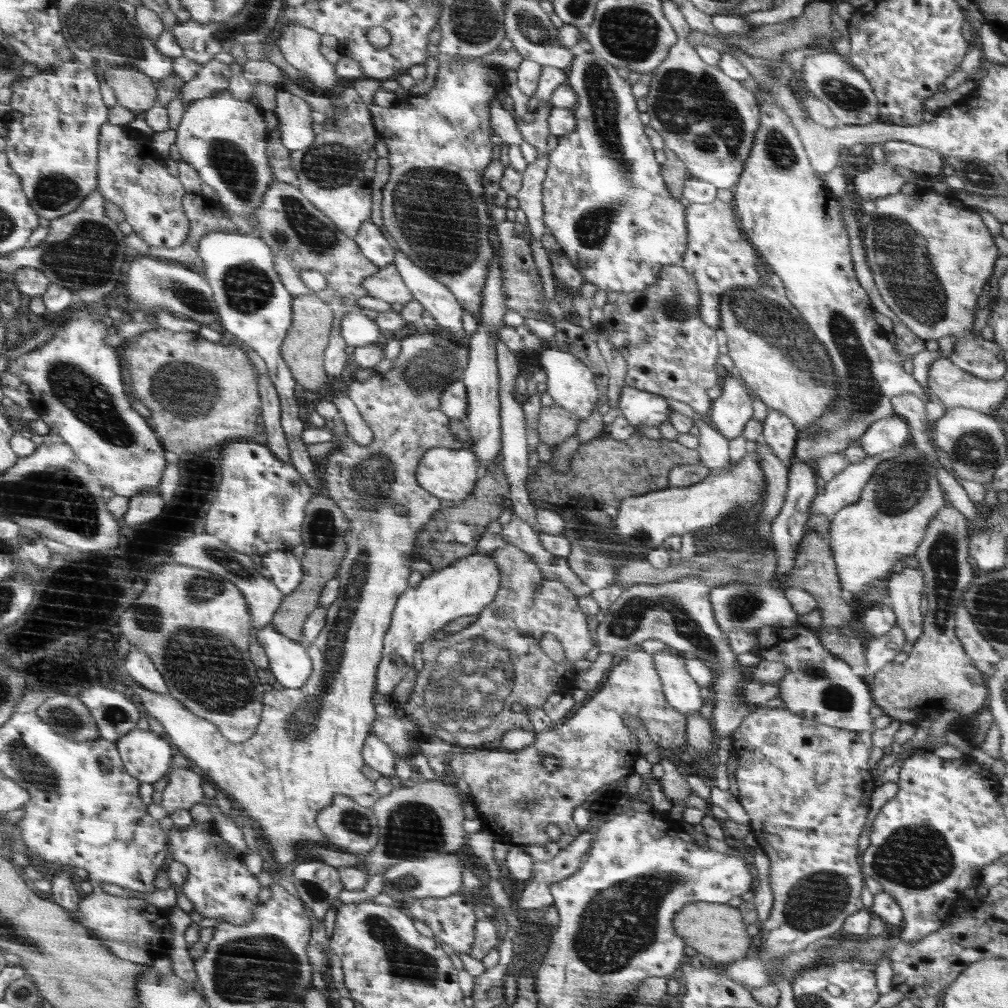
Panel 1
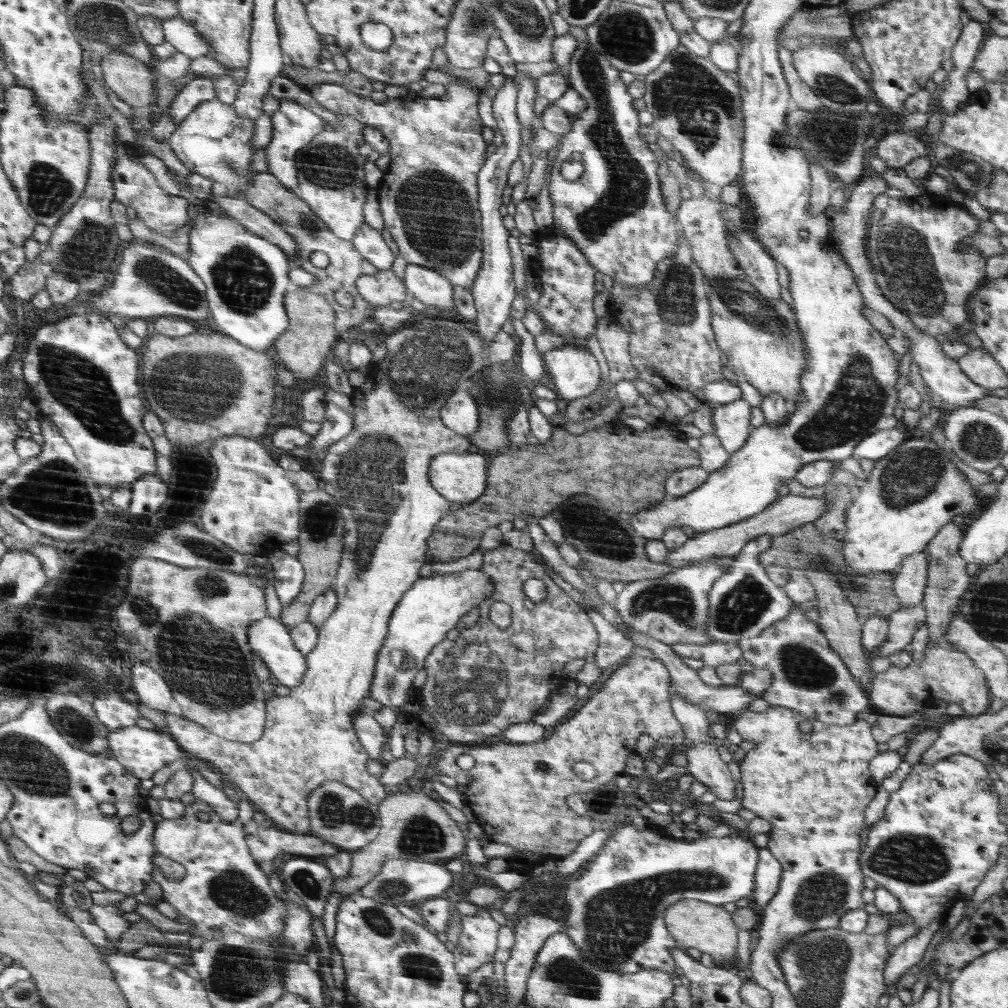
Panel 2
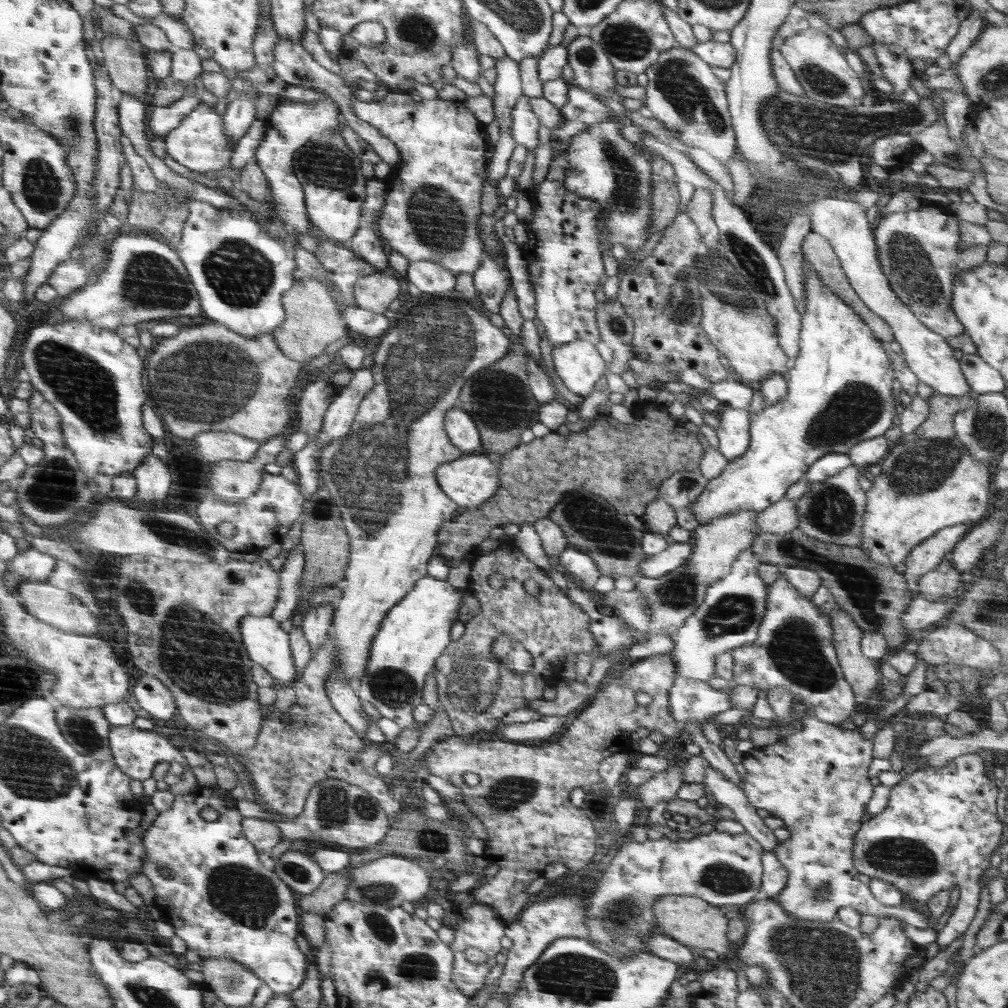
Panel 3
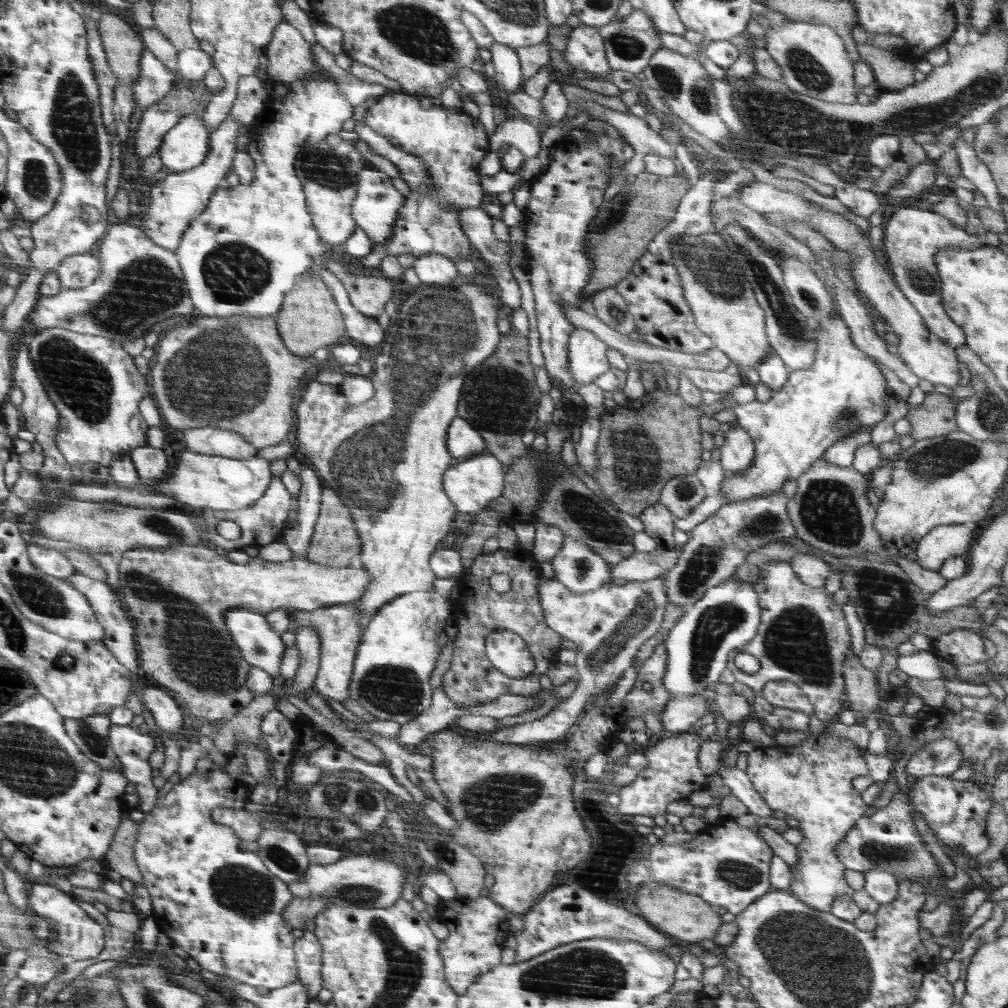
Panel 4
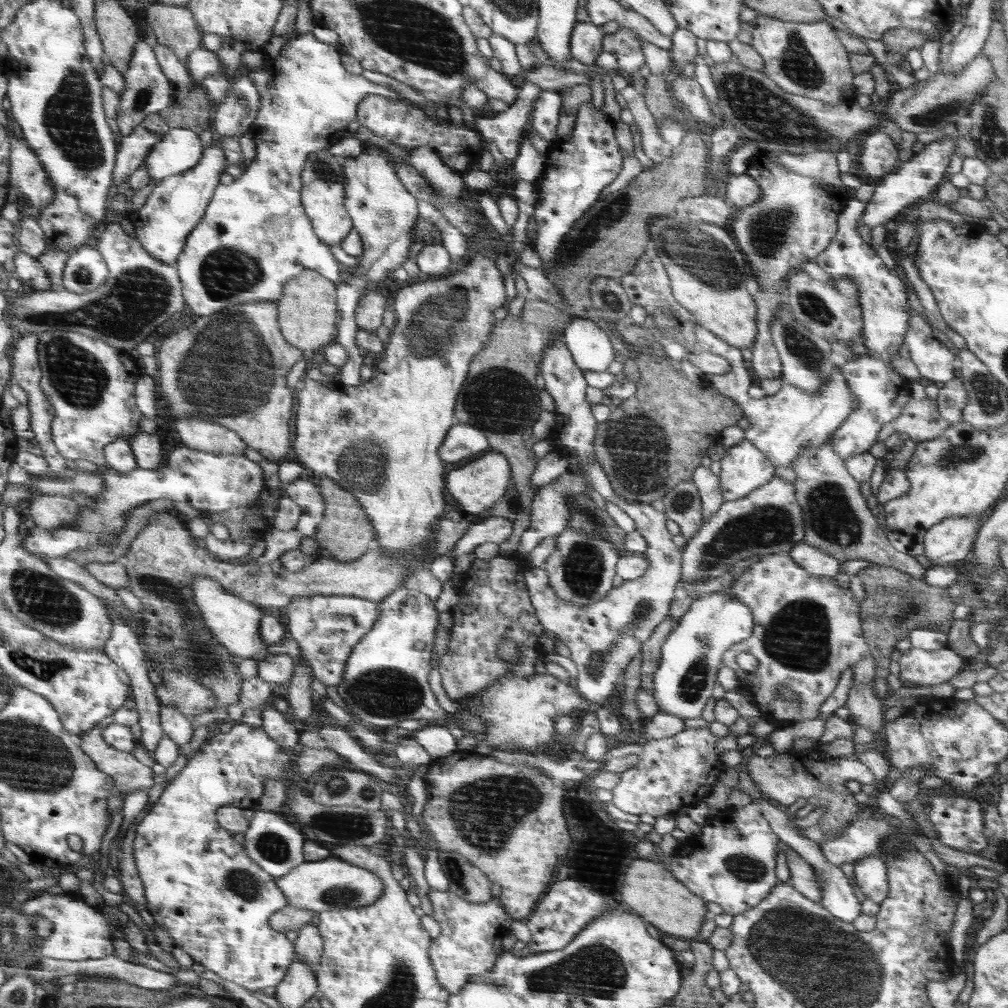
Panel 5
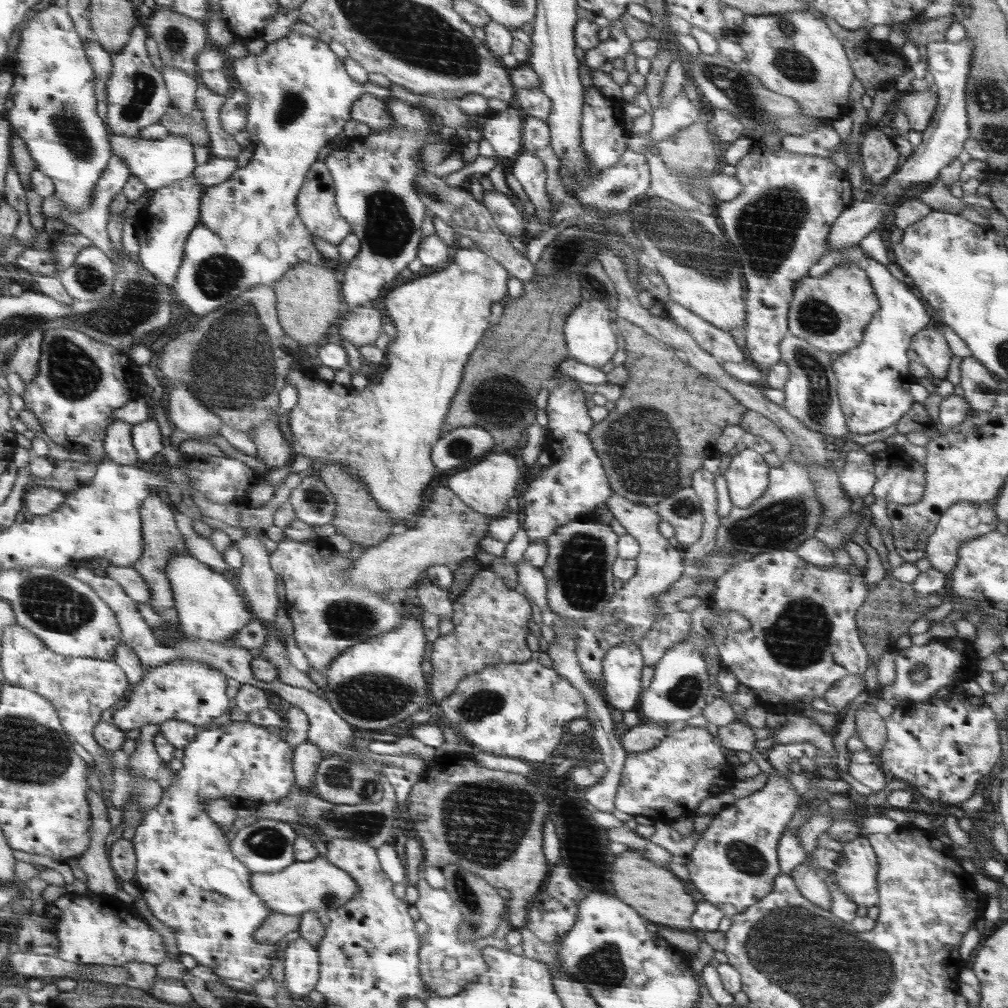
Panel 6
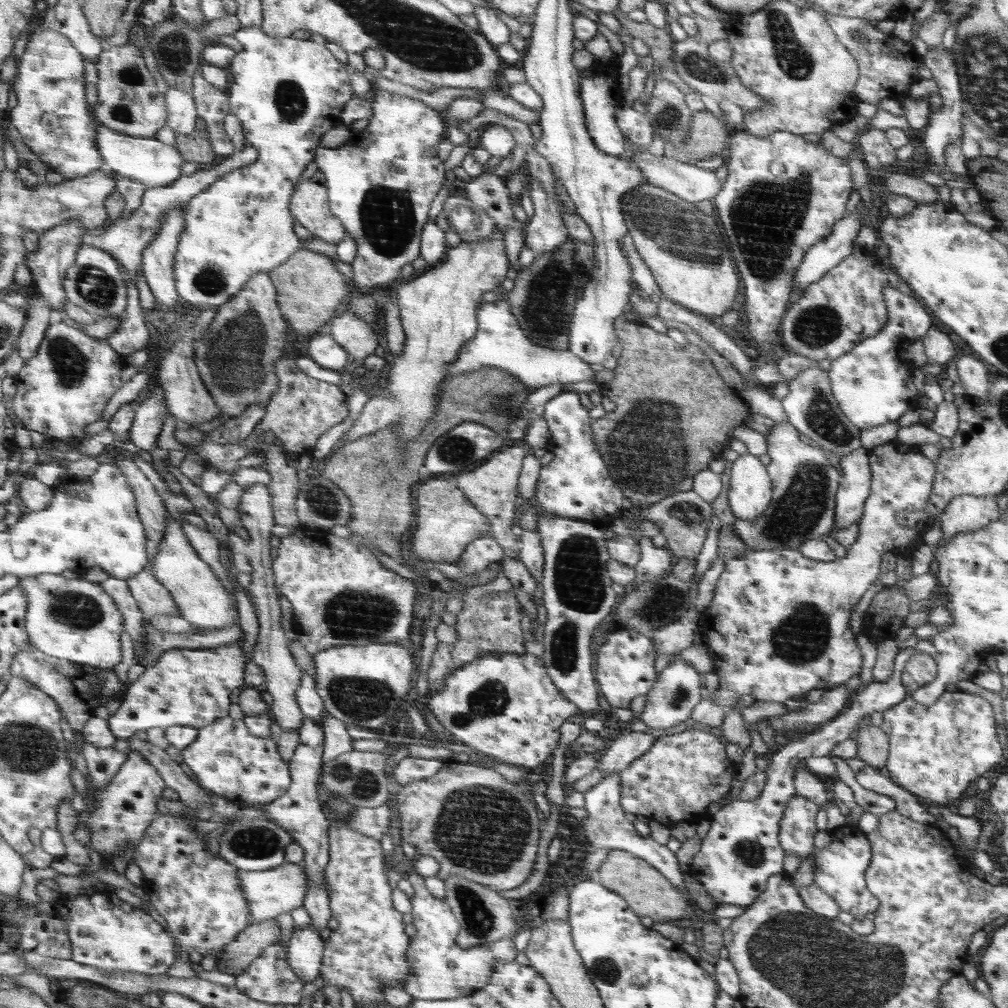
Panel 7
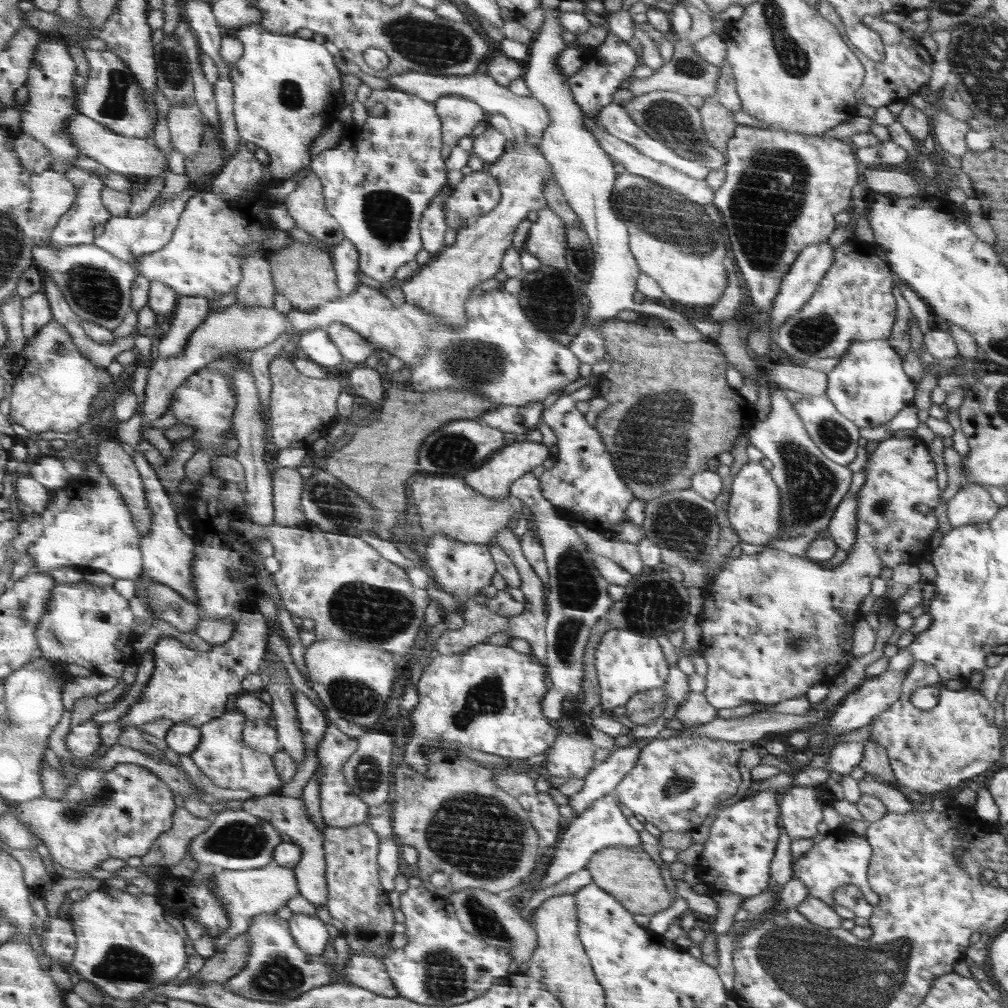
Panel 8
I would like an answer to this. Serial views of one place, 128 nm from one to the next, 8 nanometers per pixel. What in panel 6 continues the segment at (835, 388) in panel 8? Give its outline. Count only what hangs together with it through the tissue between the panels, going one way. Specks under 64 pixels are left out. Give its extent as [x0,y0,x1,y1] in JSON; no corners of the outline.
[809,245,932,435]

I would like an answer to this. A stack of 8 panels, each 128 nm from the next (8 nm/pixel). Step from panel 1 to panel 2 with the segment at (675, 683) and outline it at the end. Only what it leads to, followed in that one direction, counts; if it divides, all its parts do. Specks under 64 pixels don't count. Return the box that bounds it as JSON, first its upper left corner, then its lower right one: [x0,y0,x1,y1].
[671,691,710,743]

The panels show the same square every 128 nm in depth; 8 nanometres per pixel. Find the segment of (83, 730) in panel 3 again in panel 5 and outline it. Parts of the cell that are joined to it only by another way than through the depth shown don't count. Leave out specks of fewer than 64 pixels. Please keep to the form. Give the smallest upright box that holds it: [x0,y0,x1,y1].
[77,715,156,799]

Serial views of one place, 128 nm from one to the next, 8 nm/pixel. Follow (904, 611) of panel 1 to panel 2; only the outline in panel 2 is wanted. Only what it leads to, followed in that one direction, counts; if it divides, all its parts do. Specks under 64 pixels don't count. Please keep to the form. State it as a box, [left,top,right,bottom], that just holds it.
[893,552,927,608]

